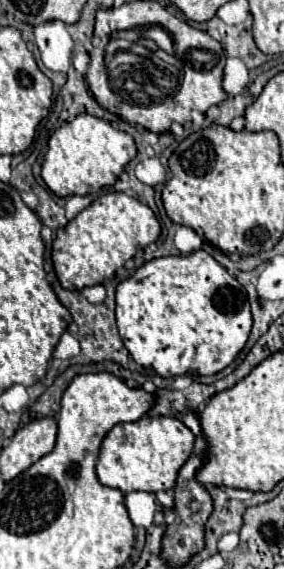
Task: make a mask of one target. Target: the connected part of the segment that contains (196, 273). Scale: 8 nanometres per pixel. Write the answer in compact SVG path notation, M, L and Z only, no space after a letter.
M208 252L154 258L116 288L116 320L124 346L144 368L194 368L194 376L224 370L244 348L252 314L246 290Z

